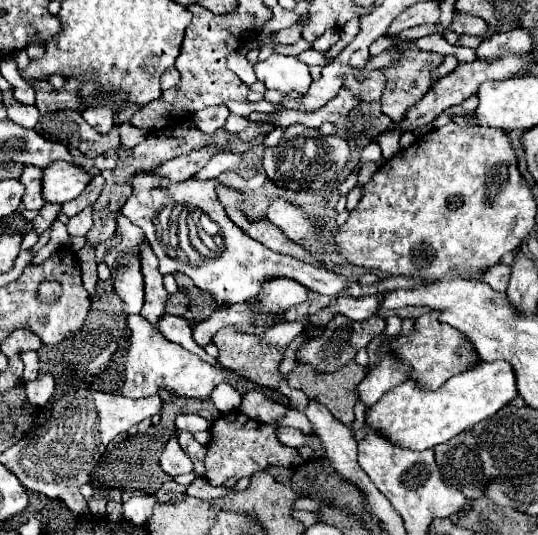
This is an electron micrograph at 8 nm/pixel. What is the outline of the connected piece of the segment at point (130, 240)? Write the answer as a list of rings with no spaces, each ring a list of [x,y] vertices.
[[[117,218],[115,236],[119,244],[107,248],[103,262],[109,266],[113,278],[113,288],[117,296],[125,302],[125,314],[139,314],[143,306],[143,274],[139,252],[145,242],[145,234],[129,218]]]

